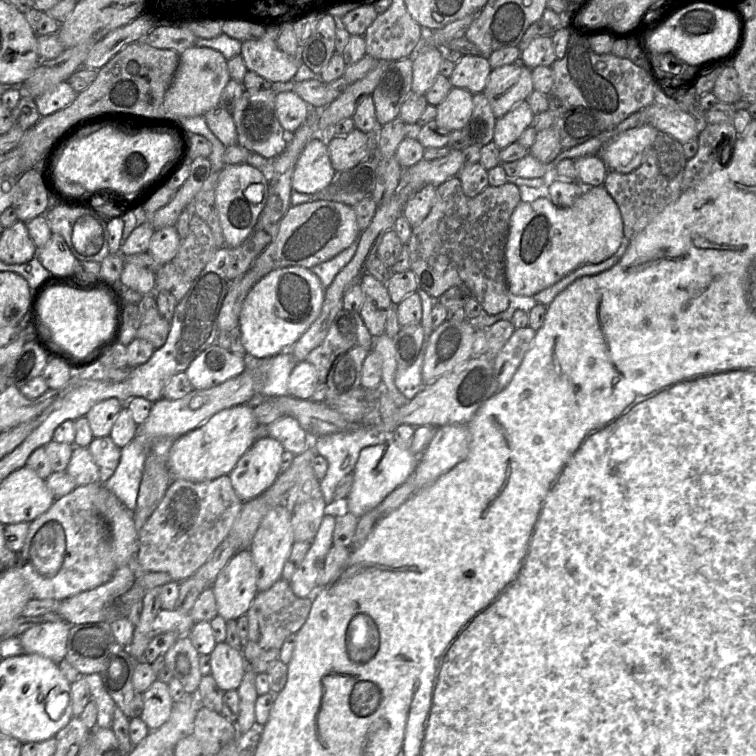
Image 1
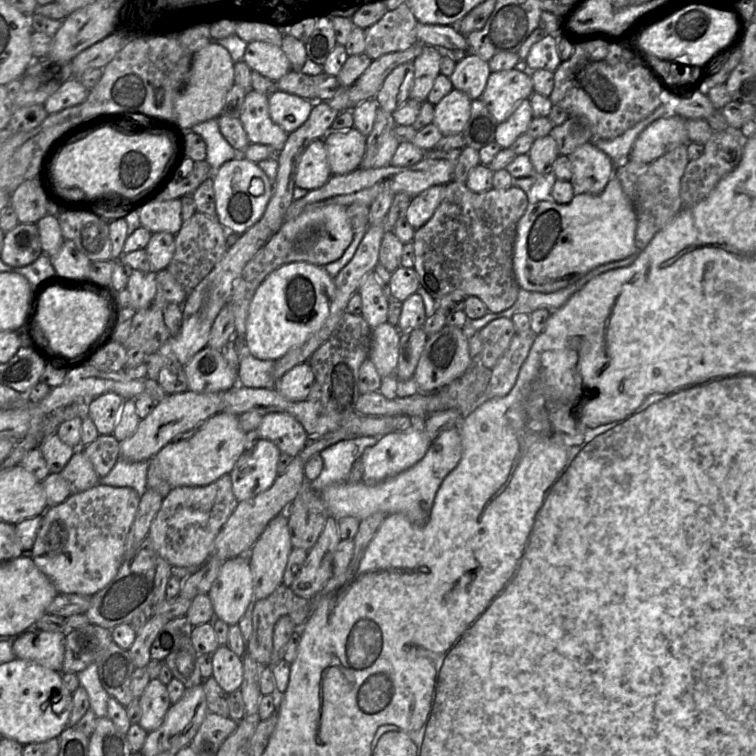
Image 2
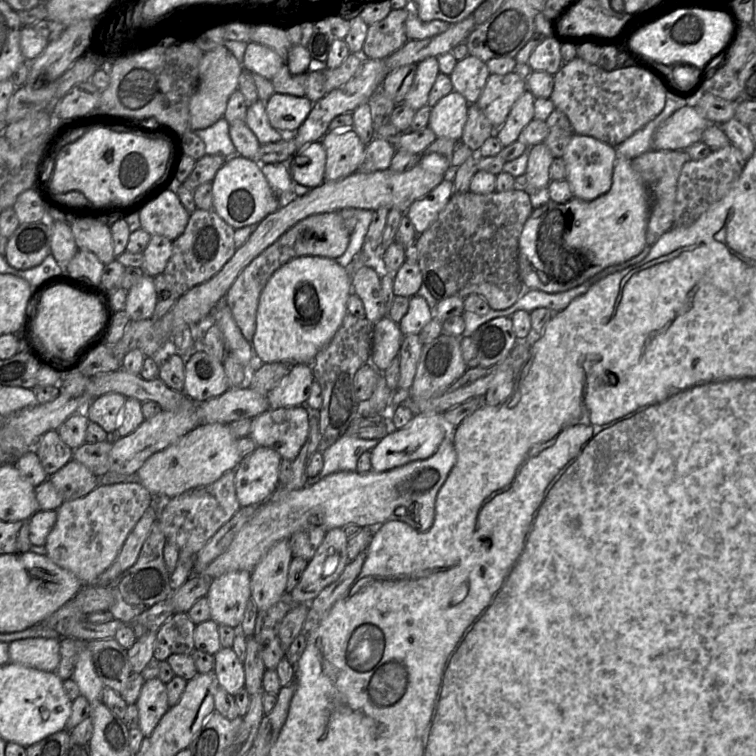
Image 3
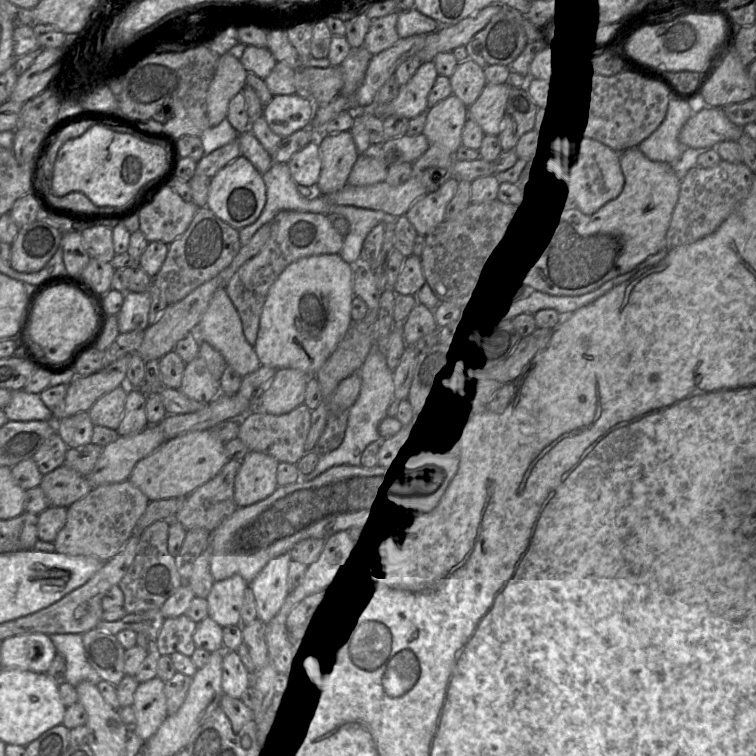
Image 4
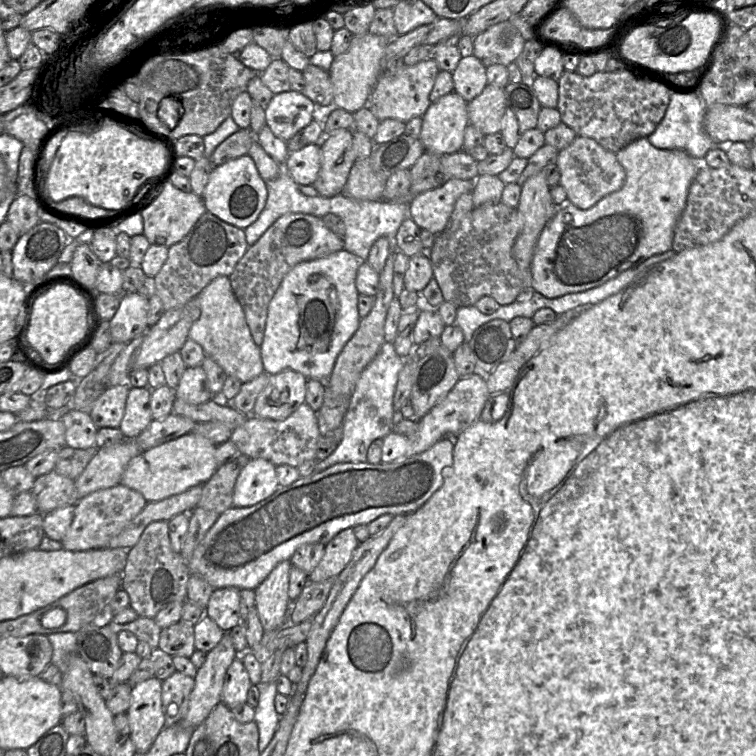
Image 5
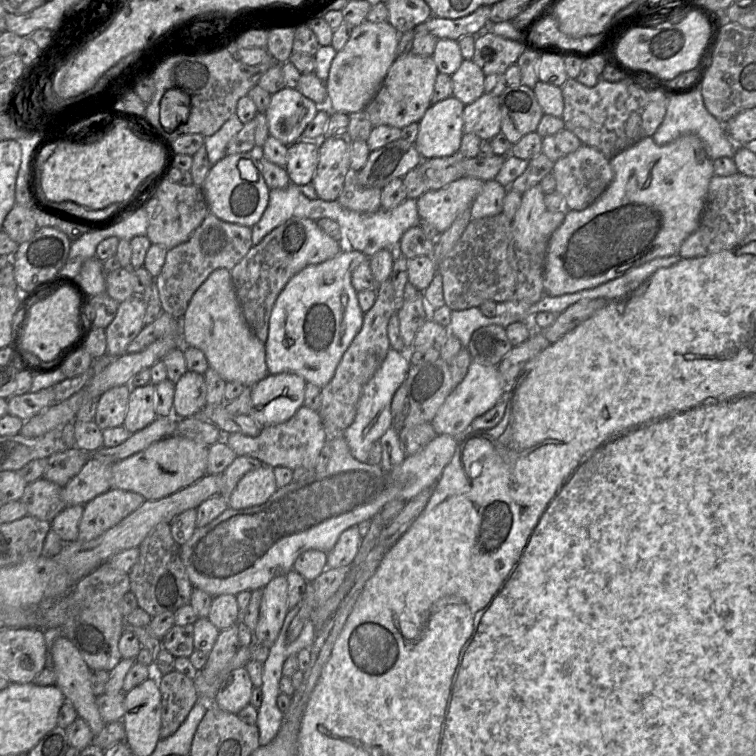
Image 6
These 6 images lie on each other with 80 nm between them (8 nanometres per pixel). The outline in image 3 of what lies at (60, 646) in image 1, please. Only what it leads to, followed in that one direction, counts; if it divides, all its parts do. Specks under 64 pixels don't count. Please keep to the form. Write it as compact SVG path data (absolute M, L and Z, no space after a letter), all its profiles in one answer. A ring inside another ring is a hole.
M25 638L9 643L10 662L54 672L59 665L60 640L53 638Z

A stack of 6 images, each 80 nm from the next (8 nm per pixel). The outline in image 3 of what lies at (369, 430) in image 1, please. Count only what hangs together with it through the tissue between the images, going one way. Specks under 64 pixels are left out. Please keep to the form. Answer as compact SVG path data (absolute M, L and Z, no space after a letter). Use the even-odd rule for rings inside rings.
M340 437L332 446L322 452L323 467L318 475L307 478L307 485L316 483L335 472L356 471L359 457L364 452L371 451L378 443L378 439Z

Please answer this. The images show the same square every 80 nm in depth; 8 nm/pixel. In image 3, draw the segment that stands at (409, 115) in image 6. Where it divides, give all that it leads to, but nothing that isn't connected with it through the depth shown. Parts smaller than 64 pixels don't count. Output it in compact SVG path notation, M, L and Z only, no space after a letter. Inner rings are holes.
M428 57L417 63L413 82L403 103L417 111L428 104L429 93L440 73L437 57Z

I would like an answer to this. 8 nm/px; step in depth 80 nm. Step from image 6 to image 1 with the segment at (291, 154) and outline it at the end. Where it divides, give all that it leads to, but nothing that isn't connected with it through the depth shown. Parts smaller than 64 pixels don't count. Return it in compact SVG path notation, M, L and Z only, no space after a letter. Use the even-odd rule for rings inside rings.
M316 136L301 152L292 175L292 190L316 194L326 188L334 179L326 138Z

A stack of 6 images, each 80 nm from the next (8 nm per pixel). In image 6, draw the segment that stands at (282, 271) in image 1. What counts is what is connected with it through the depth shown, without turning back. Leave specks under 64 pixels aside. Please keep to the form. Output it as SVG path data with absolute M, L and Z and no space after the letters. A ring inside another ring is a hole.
M345 248L329 260L305 267L289 279L278 295L271 312L268 338L265 343L269 374L295 373L307 383L312 383L321 389L333 378L343 354L360 331L364 317L351 280L353 270L362 264L362 255L348 250L354 249Z

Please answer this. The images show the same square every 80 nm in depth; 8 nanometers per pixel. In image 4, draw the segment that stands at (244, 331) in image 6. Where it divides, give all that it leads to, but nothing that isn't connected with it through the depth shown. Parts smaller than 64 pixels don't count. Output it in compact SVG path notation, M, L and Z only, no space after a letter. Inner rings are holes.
M219 288L213 295L196 330L201 341L206 341L225 358L227 365L233 367L240 375L247 376L262 364L254 347L247 341L242 320L238 310L227 294L226 288Z

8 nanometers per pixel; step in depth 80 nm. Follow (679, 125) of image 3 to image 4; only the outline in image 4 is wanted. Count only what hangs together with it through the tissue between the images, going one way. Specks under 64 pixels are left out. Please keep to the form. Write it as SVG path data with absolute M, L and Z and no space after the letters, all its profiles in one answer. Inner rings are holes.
M706 106L682 127L679 141L690 149L709 149L722 141L738 141L744 127L732 123L721 108Z

